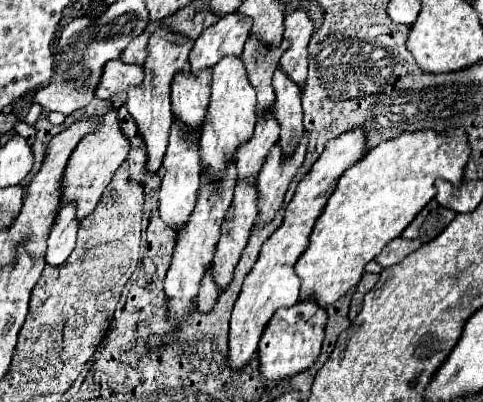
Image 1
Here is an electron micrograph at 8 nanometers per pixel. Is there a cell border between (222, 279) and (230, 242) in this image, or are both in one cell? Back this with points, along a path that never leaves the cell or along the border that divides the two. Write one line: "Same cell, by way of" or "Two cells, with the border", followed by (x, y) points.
Same cell, by way of (228, 261)

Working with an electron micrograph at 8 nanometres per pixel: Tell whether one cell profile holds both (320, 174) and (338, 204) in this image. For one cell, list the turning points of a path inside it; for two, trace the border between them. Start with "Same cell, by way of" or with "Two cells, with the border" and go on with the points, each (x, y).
Two cells, with the border (311, 233), (315, 221), (317, 221), (323, 209), (327, 206), (333, 191), (337, 188), (341, 175), (359, 161)

